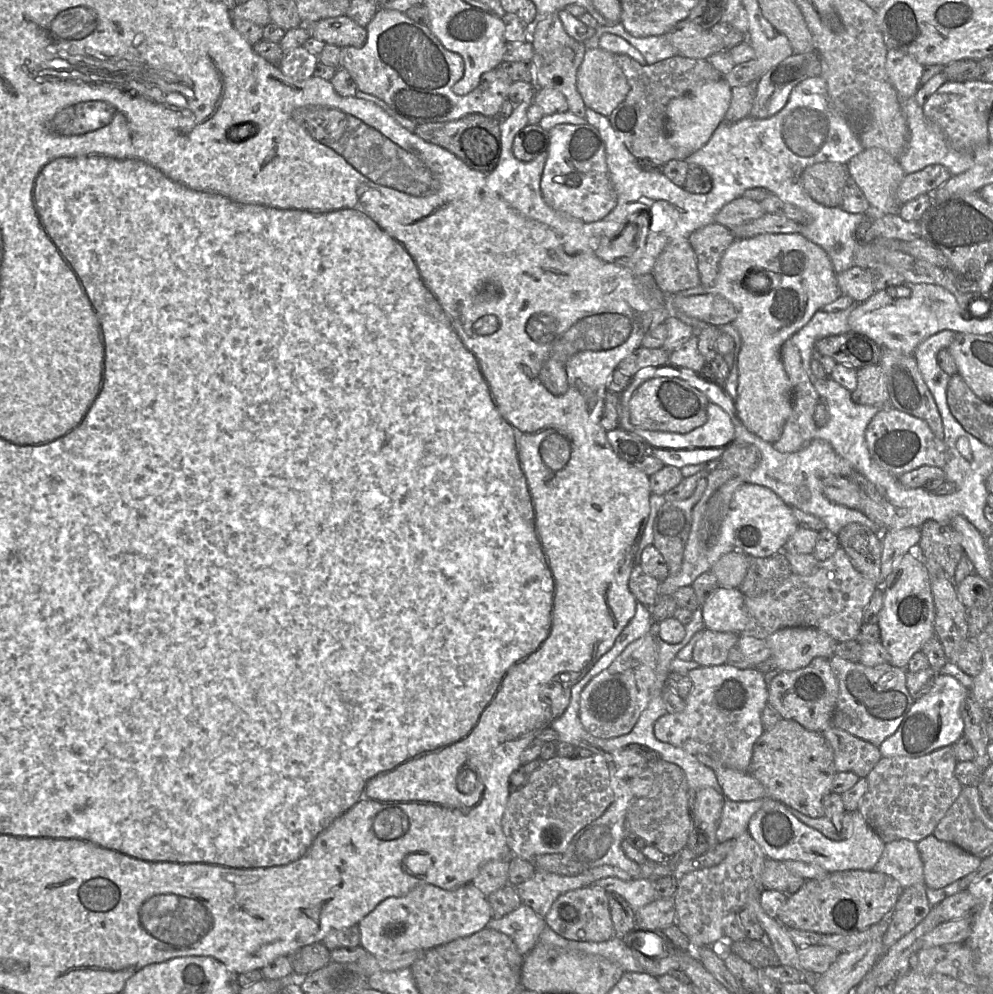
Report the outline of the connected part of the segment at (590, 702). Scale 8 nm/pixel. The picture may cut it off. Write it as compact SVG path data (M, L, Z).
M655 624L654 631L631 642L608 668L594 676L582 689L579 718L584 729L598 738L628 734L649 701L660 696L670 673L670 670L660 671Z

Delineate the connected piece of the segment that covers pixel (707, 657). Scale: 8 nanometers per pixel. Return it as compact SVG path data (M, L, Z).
M705 629L692 651L692 660L700 667L726 663L729 651L737 645L740 633Z

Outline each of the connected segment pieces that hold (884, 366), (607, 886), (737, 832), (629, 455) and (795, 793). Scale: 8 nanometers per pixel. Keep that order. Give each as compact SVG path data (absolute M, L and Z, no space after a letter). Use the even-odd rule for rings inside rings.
M884 349L878 363L886 378L889 394L889 406L916 418L924 420L934 435L944 439L943 423L935 400L929 391L926 383L917 366L913 355L904 355L897 351Z
M617 877L602 878L590 886L597 886L608 893L622 896L636 913L657 898L655 880L635 878L622 880Z
M726 799L716 832L717 841L723 843L734 840L748 831L749 821L761 805L761 799L751 801L730 801Z
M621 427L607 431L606 434L615 454L629 464L637 462L653 449L643 438Z
M787 719L778 721L774 727L765 730L757 739L753 746L748 772L763 785L768 798L811 818L824 816L823 800L832 793L832 783L837 774L832 748L822 733L807 730L799 723Z

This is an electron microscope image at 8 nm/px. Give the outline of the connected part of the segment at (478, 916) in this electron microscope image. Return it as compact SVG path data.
M473 883L454 890L424 884L401 897L380 902L357 924L360 945L376 958L388 958L411 951L427 951L487 927L492 919L491 905Z

